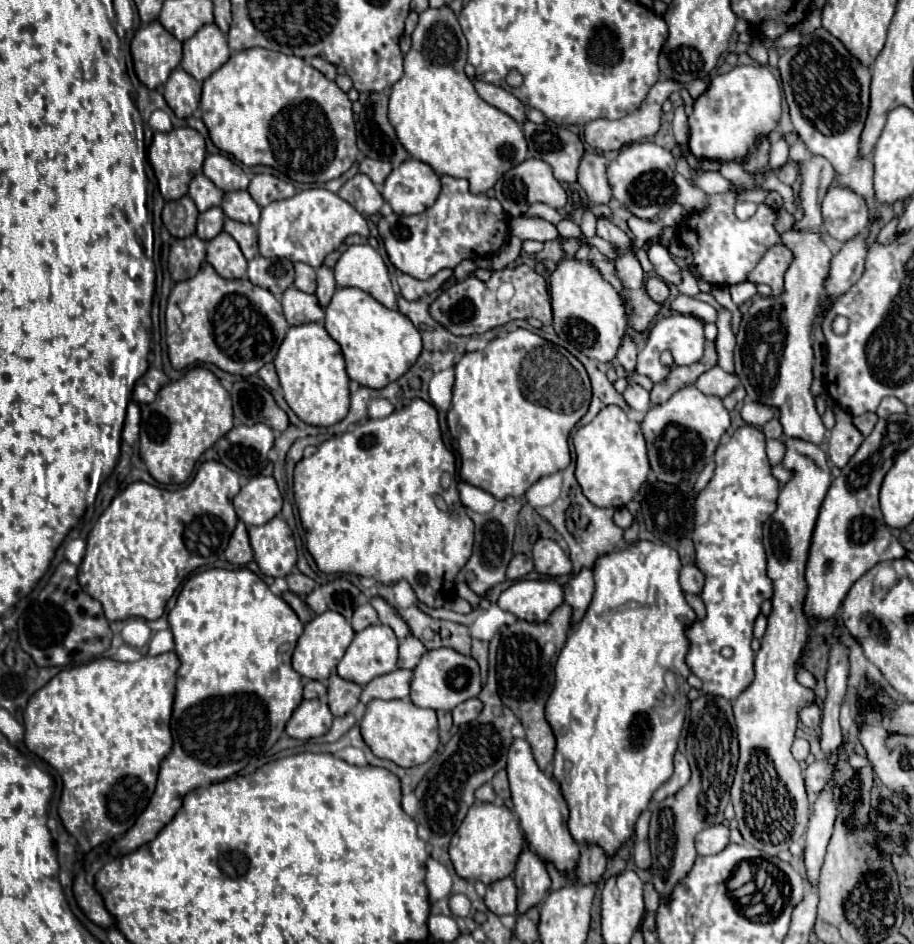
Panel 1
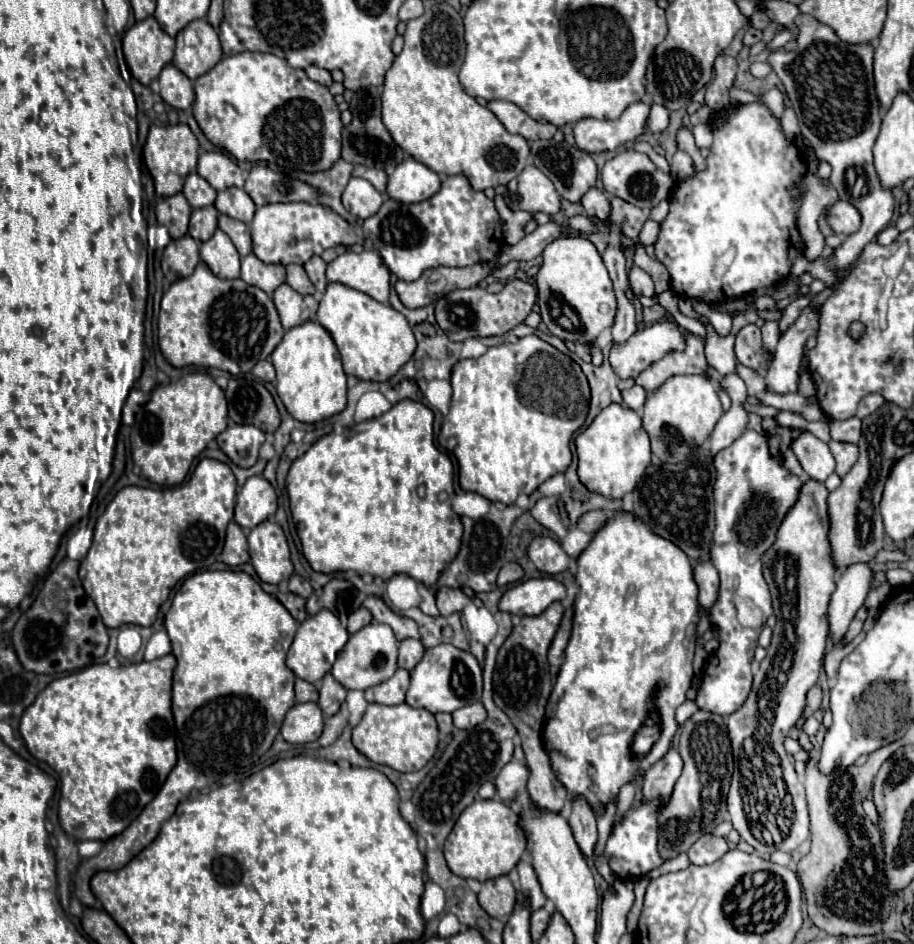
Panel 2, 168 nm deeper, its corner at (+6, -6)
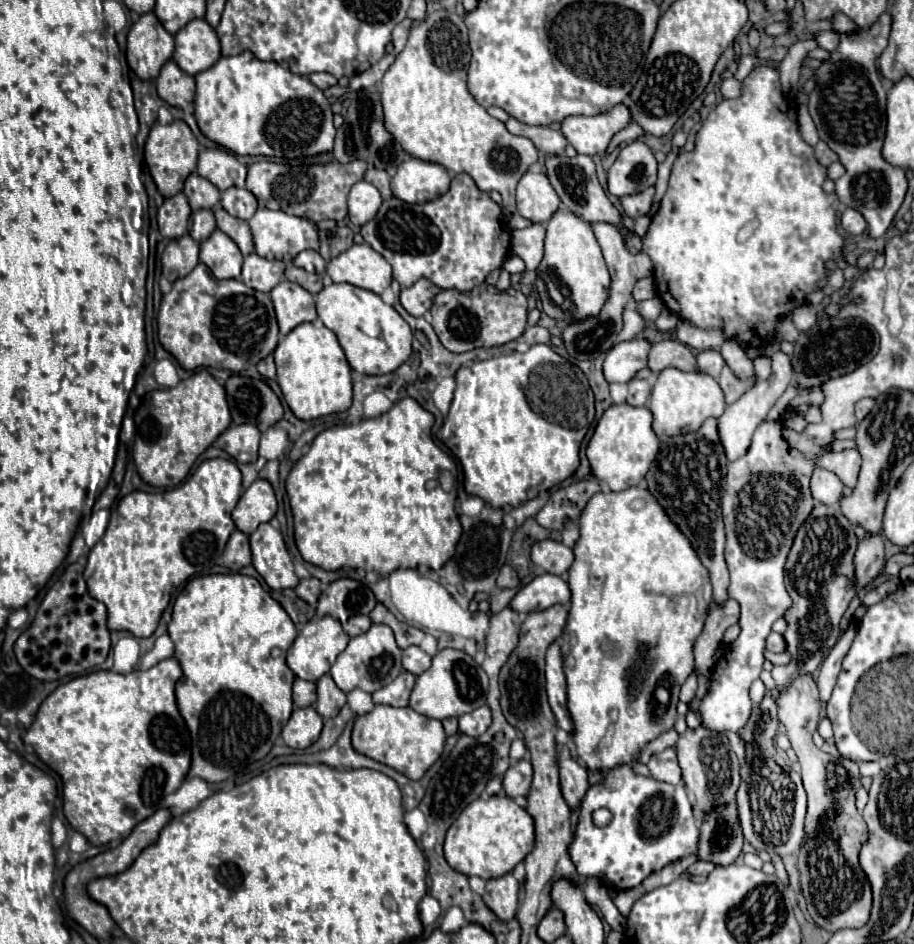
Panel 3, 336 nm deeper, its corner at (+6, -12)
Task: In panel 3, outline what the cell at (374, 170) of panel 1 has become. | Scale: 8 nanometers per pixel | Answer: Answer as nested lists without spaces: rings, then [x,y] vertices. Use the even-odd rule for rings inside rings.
[[[369,168],[369,170],[365,172],[365,180],[367,180],[367,182],[371,182],[371,184],[381,192],[383,200],[387,200],[387,198],[391,198],[391,196],[393,196],[393,194],[391,194],[391,186],[389,186],[389,174],[387,174],[385,170]]]

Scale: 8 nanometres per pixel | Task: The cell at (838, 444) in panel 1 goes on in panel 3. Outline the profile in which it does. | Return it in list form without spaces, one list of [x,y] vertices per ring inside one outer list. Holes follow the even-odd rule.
[[[841,450],[841,452],[829,452],[823,458],[819,458],[819,468],[831,470],[839,476],[839,480],[847,488],[855,488],[859,468],[861,468],[861,456],[857,450]]]

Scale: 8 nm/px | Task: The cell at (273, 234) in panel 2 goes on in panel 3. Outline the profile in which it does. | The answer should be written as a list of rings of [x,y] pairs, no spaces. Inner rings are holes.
[[[259,208],[253,218],[249,220],[251,232],[253,232],[253,242],[255,242],[255,252],[263,258],[269,260],[283,260],[283,262],[291,262],[295,254],[299,254],[301,250],[319,250],[319,236],[315,226],[299,216],[291,216],[285,214],[281,210],[267,210],[267,208]]]

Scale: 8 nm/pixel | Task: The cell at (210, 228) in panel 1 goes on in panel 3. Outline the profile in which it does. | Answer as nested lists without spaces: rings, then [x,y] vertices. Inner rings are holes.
[[[197,210],[191,214],[191,226],[189,226],[189,236],[195,238],[197,242],[203,242],[209,238],[209,234],[217,228],[213,210]]]

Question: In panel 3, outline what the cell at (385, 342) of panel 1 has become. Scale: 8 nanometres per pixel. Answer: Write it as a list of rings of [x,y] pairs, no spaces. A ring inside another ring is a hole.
[[[347,282],[325,286],[317,296],[317,314],[333,330],[353,370],[363,374],[387,374],[397,370],[411,354],[411,328],[399,312],[385,304],[379,294],[351,286]]]

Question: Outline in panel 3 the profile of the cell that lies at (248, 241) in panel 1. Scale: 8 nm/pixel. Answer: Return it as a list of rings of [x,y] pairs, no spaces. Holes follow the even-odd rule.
[[[215,206],[213,212],[215,212],[217,228],[221,232],[225,232],[239,246],[243,256],[251,254],[255,248],[253,248],[253,236],[251,236],[249,224],[245,220],[239,220],[239,218],[227,214],[227,210],[223,210],[223,206]]]

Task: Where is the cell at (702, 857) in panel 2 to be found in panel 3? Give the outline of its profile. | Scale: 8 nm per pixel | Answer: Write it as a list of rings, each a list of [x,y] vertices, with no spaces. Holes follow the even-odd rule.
[[[693,862],[685,872],[687,874],[691,874],[691,876],[707,876],[707,874],[711,874],[715,870],[715,866],[711,864],[711,862]]]

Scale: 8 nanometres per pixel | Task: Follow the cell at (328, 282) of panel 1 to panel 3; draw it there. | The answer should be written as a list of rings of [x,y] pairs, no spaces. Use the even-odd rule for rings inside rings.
[[[303,250],[293,258],[295,266],[305,268],[307,272],[325,272],[325,260],[319,256],[317,250]]]

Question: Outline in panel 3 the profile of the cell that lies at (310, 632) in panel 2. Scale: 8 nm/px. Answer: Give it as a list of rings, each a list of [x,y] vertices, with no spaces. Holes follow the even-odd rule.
[[[331,616],[313,618],[303,626],[297,640],[291,644],[291,648],[287,652],[287,666],[295,672],[295,676],[309,680],[309,682],[317,682],[323,674],[329,672],[335,658],[345,650],[347,642],[349,642],[349,636],[343,632],[341,624],[335,618],[331,618]]]

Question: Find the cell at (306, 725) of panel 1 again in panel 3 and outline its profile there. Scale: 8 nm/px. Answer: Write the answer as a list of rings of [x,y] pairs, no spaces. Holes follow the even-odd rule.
[[[311,706],[295,708],[289,722],[283,726],[281,736],[287,746],[303,750],[319,738],[321,728],[323,728],[323,718],[319,718],[315,708]]]

